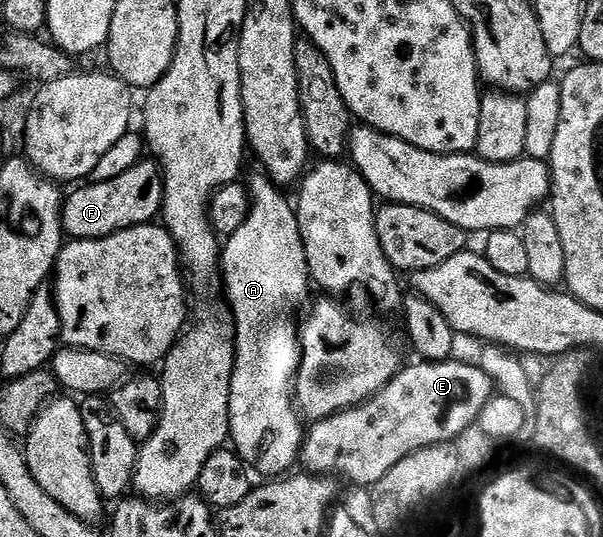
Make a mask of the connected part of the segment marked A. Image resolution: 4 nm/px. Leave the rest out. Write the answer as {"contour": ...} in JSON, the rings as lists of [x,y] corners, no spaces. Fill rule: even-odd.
{"contour":[[[261,172],[247,182],[247,189],[253,201],[249,215],[231,237],[224,239],[219,263],[224,289],[229,289],[235,327],[233,372],[229,377],[229,437],[232,449],[250,471],[269,474],[265,476],[285,476],[294,469],[293,465],[298,465],[303,441],[303,418],[295,405],[293,373],[299,370],[297,309],[311,291],[311,279],[294,203],[290,199],[288,202],[277,183]]]}

